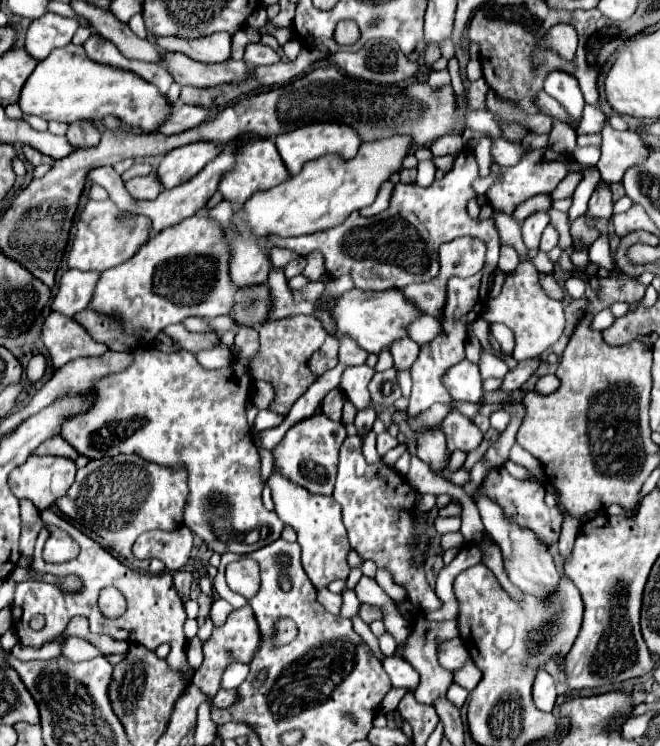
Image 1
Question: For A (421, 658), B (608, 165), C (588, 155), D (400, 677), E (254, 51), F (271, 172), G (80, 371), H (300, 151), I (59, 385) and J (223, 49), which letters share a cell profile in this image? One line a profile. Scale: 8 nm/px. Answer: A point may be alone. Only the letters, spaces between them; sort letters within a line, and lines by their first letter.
A
B
C
D
E
F
G I
H
J

